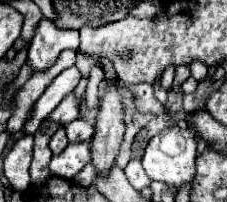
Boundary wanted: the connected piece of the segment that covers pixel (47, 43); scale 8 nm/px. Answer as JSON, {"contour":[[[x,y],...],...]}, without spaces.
{"contour":[[[44,18],[42,24],[38,24],[38,28],[36,28],[34,40],[28,50],[26,64],[34,72],[44,72],[54,66],[54,62],[62,50],[66,50],[66,48],[78,50],[78,44],[80,44],[78,30],[58,28],[54,22]]]}

